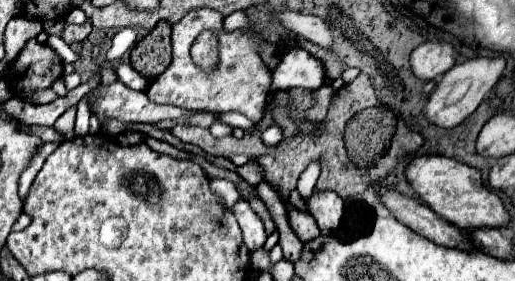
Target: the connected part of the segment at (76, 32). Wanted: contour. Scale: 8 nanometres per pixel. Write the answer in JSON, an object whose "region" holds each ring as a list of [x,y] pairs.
{"region":[[[87,18],[86,22],[80,26],[73,23],[66,23],[61,34],[61,38],[71,45],[76,42],[82,42],[91,33],[92,25],[90,19]]]}

